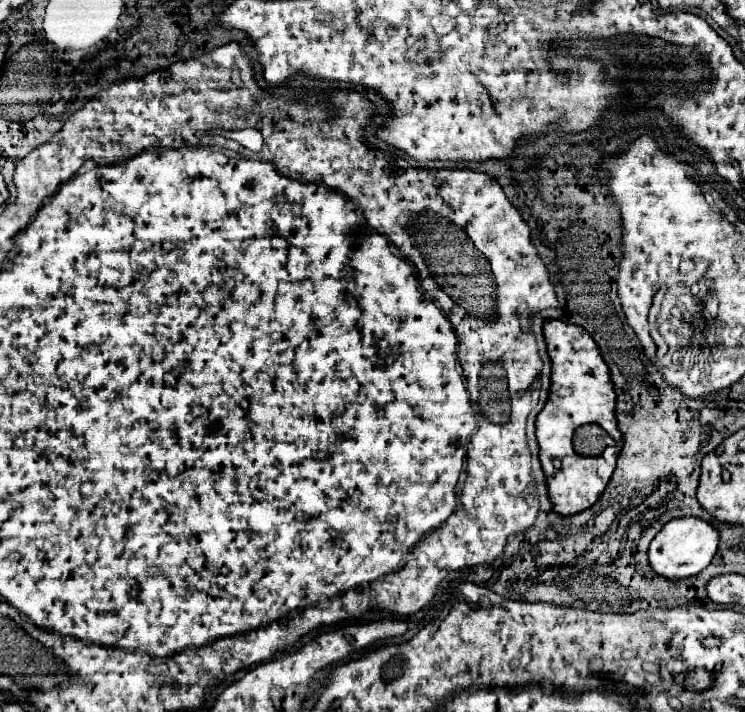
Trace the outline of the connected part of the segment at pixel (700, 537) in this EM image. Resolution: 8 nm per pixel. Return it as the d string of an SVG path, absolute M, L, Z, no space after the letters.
M680 517L668 521L660 529L660 533L652 539L648 549L648 561L650 561L650 569L656 575L670 581L678 581L698 575L704 567L708 567L716 549L718 549L718 531L710 523L696 517Z

